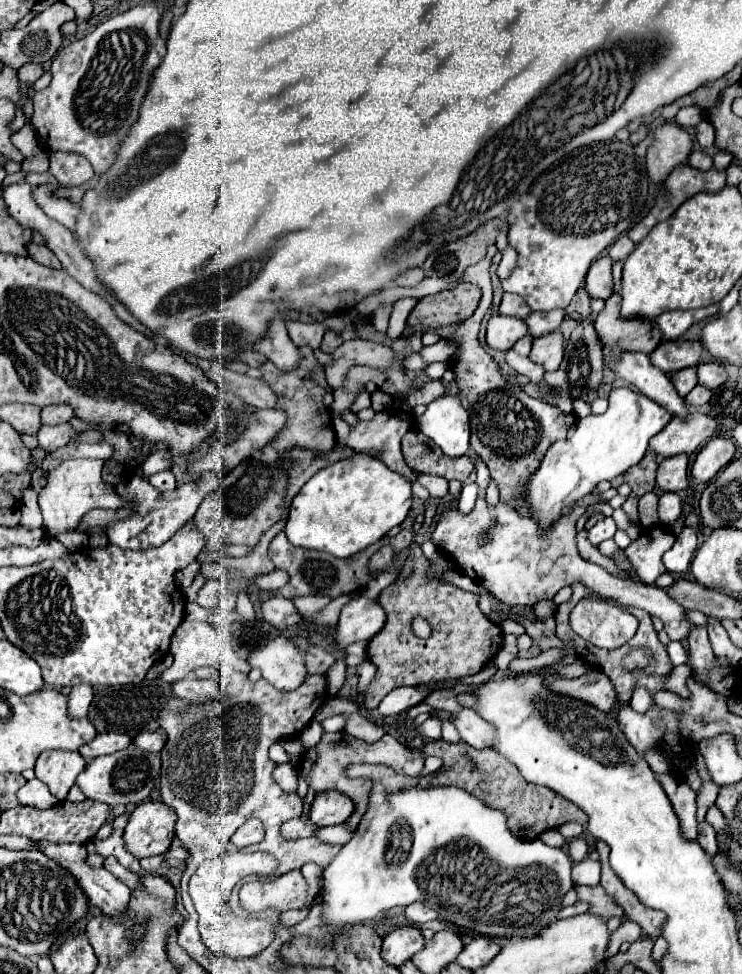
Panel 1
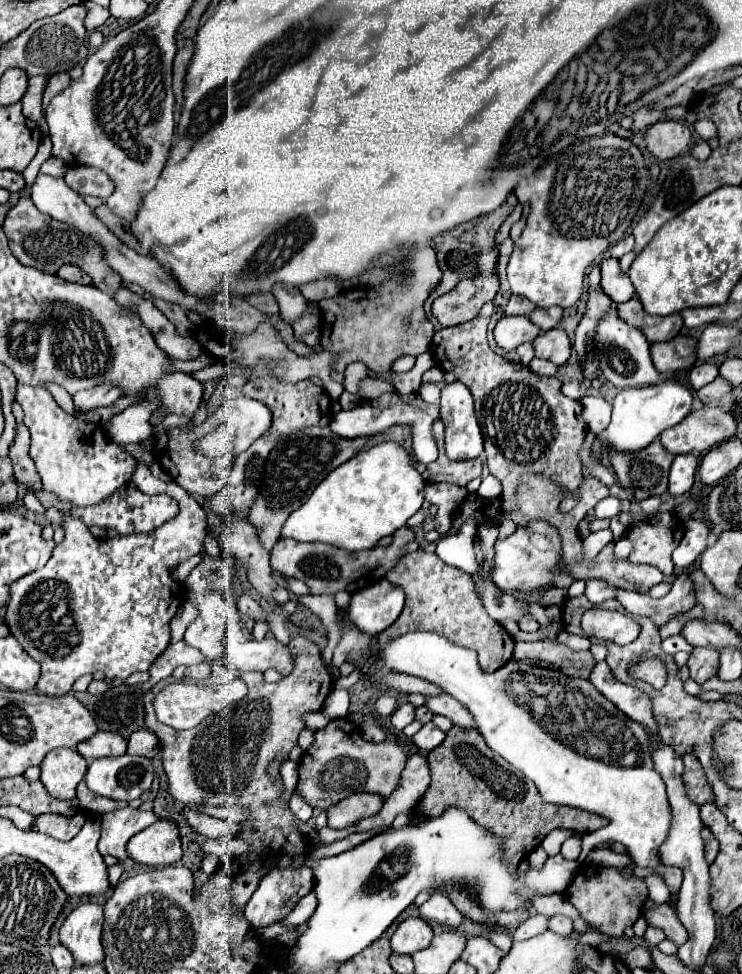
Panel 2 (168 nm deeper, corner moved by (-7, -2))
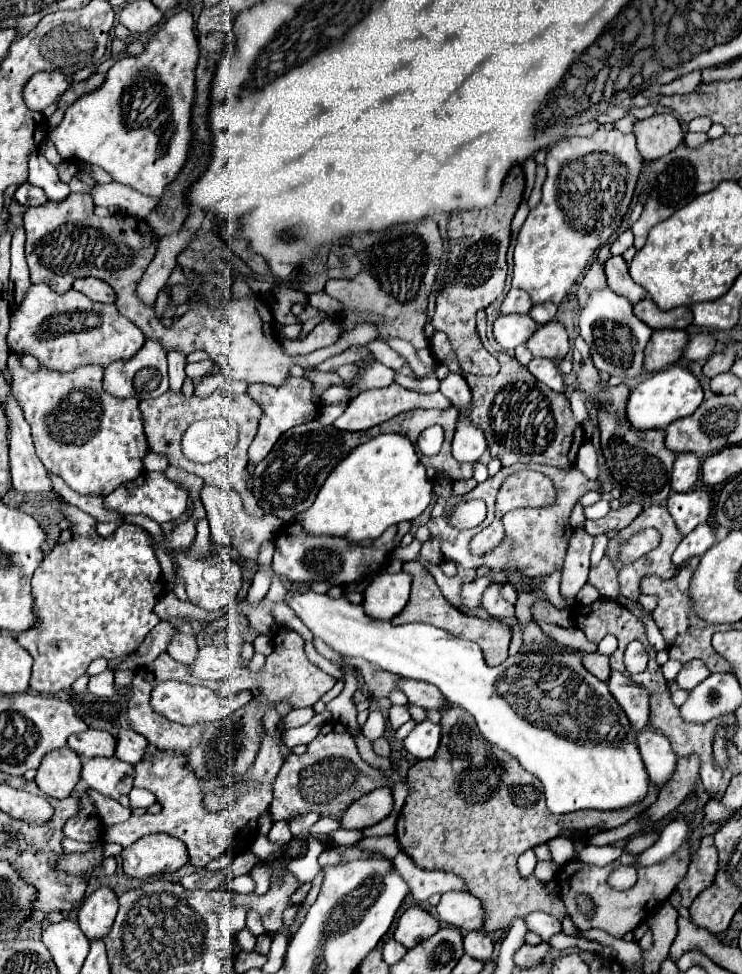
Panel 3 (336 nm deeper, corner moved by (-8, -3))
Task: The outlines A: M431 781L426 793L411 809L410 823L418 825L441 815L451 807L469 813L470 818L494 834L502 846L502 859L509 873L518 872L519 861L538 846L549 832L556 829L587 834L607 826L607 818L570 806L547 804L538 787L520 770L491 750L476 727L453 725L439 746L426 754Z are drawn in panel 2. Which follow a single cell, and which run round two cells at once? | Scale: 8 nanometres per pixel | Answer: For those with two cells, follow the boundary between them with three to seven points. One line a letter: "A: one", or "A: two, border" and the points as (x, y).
A: one

